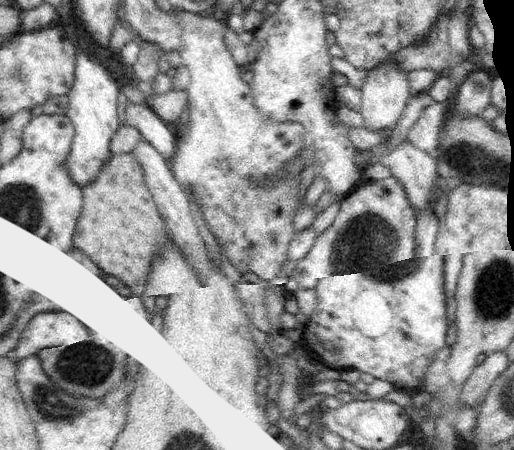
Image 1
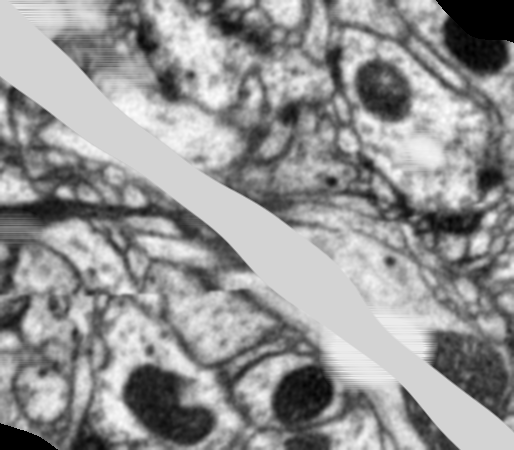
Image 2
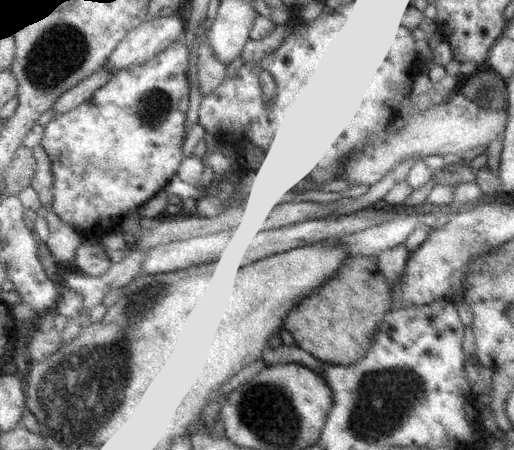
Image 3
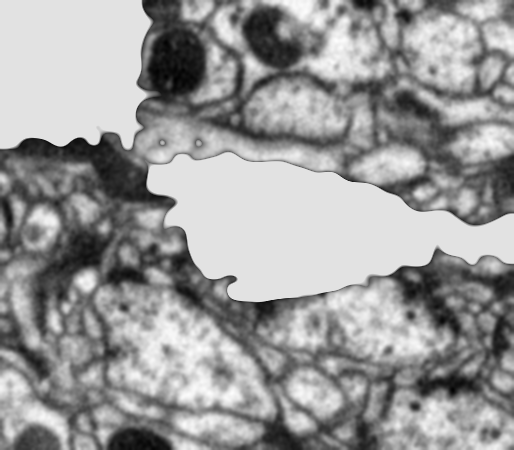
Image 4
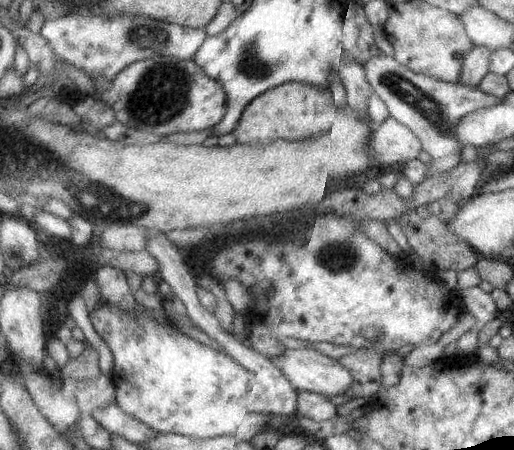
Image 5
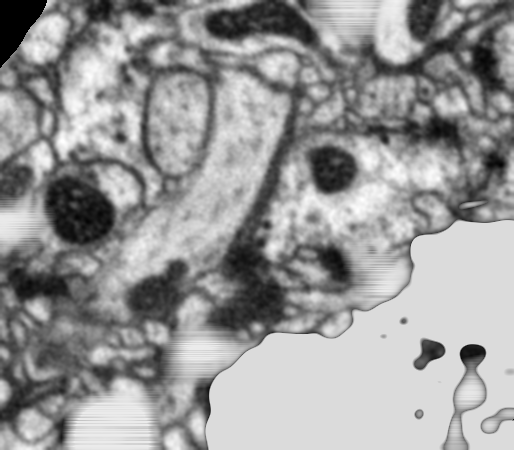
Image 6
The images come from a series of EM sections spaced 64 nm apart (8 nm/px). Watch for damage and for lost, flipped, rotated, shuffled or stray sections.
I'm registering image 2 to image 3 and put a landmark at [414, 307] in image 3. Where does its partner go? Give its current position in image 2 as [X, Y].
[142, 308]

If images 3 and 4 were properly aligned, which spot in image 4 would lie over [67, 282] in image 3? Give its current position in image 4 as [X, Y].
[74, 230]

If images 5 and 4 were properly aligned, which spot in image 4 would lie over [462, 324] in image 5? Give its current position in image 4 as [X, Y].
[450, 346]

